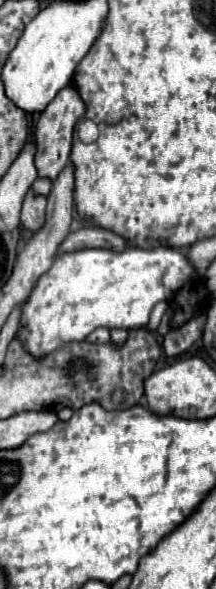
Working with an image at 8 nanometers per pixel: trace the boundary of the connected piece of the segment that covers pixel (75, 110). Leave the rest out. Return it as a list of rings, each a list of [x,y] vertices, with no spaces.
[[[73,85],[63,87],[57,97],[43,109],[37,127],[35,127],[35,143],[37,143],[37,153],[35,153],[35,165],[39,169],[39,177],[57,177],[61,169],[69,163],[69,153],[71,153],[71,139],[73,139],[73,129],[75,123],[85,115],[85,103],[77,89]]]

